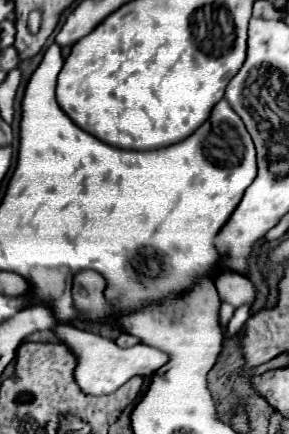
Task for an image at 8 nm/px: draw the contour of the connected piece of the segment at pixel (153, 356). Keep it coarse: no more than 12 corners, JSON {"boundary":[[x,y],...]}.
{"boundary":[[59,324],[77,354],[75,380],[93,396],[153,376],[169,354]]}

